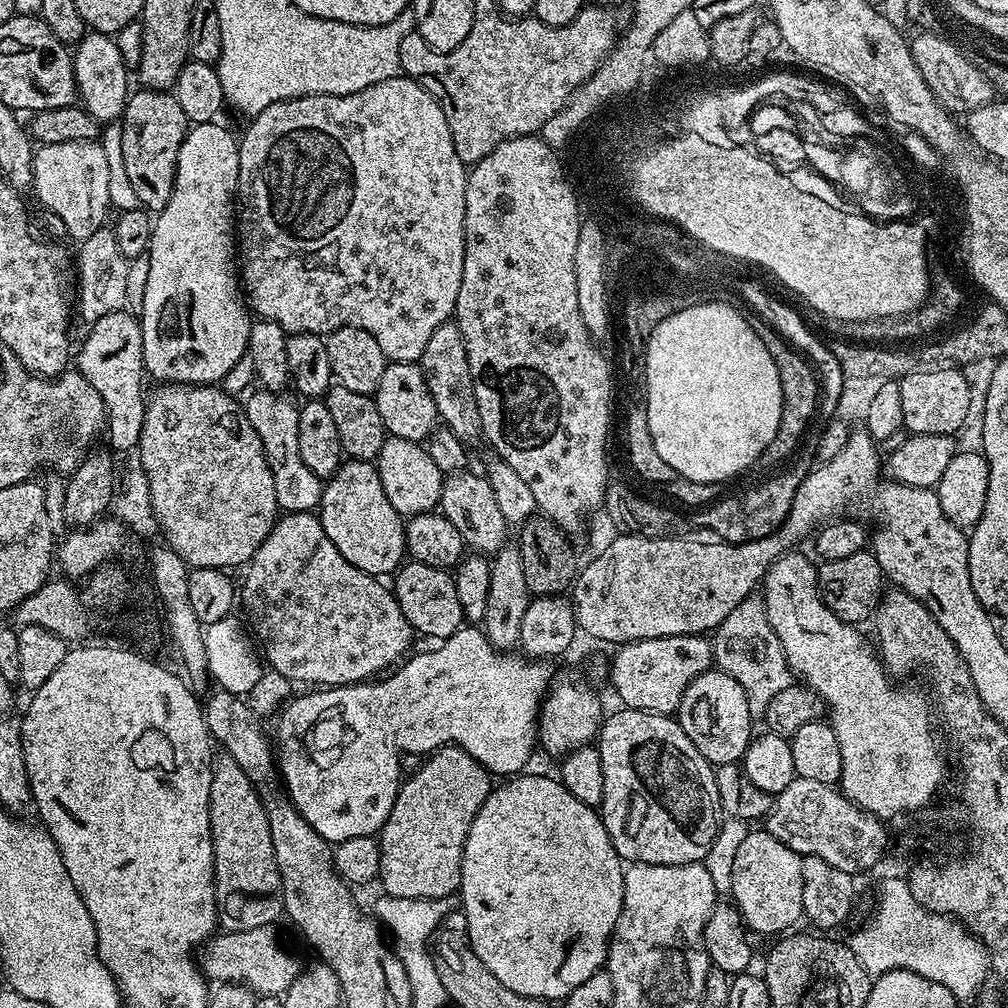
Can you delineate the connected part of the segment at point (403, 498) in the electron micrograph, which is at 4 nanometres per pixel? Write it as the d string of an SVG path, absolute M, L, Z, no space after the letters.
M388 436L382 442L382 450L376 455L374 463L378 478L382 478L382 490L386 490L390 506L394 506L400 516L411 518L423 512L431 512L439 505L445 473L438 470L434 458L430 458L423 443Z

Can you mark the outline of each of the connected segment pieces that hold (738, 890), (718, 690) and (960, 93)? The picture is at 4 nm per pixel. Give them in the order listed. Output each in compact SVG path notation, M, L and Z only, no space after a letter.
M766 830L746 833L732 856L730 900L740 911L749 933L761 932L764 936L775 937L795 929L795 924L801 923L804 914L801 856L790 850L790 846L778 842L778 838Z
M709 670L694 678L682 694L678 709L682 730L698 746L698 750L714 766L743 761L748 743L754 739L754 723L750 718L747 696L734 678L719 670Z
M921 31L918 35L910 40L914 66L918 66L926 86L930 86L936 101L948 112L962 116L995 99L995 88L981 67L976 62L974 64L952 41L938 36L935 31Z

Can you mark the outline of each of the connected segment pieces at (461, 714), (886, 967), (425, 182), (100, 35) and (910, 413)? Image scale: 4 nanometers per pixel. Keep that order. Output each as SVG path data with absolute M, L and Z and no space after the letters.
M461 626L454 635L447 640L439 641L429 652L420 652L417 656L409 655L395 670L389 671L385 680L373 679L371 682L350 683L340 687L321 687L319 690L310 690L305 696L293 695L283 705L282 711L275 717L276 736L274 732L274 751L278 765L278 776L286 789L286 795L292 801L292 805L299 810L302 818L318 830L323 840L329 845L335 846L346 842L346 838L362 838L363 836L376 836L384 823L388 820L390 810L394 806L394 798L398 794L402 783L400 776L400 764L396 761L396 748L400 752L424 752L431 754L438 748L445 747L451 743L464 748L466 754L472 758L496 778L511 778L523 773L532 756L532 747L538 744L538 721L540 719L540 705L543 704L545 695L550 687L550 675L548 676L547 663L531 659L523 654L517 654L512 650L501 650L495 648L489 640L484 637L479 627L468 628Z
M907 879L884 880L880 884L881 896L876 900L876 909L872 912L872 917L846 940L848 949L862 962L864 969L873 977L881 976L883 972L889 972L895 968L905 968L914 974L922 974L922 978L930 978L930 982L938 982L950 990L956 999L967 1002L981 991L982 985L990 972L990 957L988 949L985 948L978 937L972 935L965 925L959 920L943 913L932 912L929 908L923 908L910 894L910 886Z
M401 74L394 78L386 78L382 82L374 82L372 86L366 86L366 90L358 90L354 94L345 96L299 96L293 100L274 102L270 106L266 106L266 110L262 110L257 116L251 117L249 124L252 125L245 130L244 137L241 135L238 140L240 145L238 271L242 277L242 291L251 311L261 320L278 323L288 334L309 332L315 336L327 337L328 333L339 328L361 328L374 334L374 342L378 342L378 346L382 346L382 354L388 357L389 361L398 364L419 361L422 350L426 350L426 342L430 342L430 337L434 335L434 330L438 330L438 326L442 326L442 322L453 319L458 302L458 290L462 286L462 266L464 265L464 223L466 222L466 186L468 185L469 169L464 160L458 158L458 150L454 150L454 138L450 134L450 126L446 122L446 114L440 101L433 98L417 80L412 80L409 76Z
M89 31L81 35L80 41L71 53L74 78L79 92L79 103L85 110L101 122L119 121L128 105L130 87L128 88L129 65L122 58L115 39L106 32Z
M956 366L944 367L926 374L910 374L898 381L902 390L902 418L909 433L952 436L968 420L972 408L972 388Z

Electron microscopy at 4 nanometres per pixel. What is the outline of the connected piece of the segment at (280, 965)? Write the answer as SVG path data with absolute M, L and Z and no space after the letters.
M267 924L245 932L221 931L203 945L198 956L199 967L209 981L245 984L260 996L279 997L300 976L302 964L284 949L276 930Z

